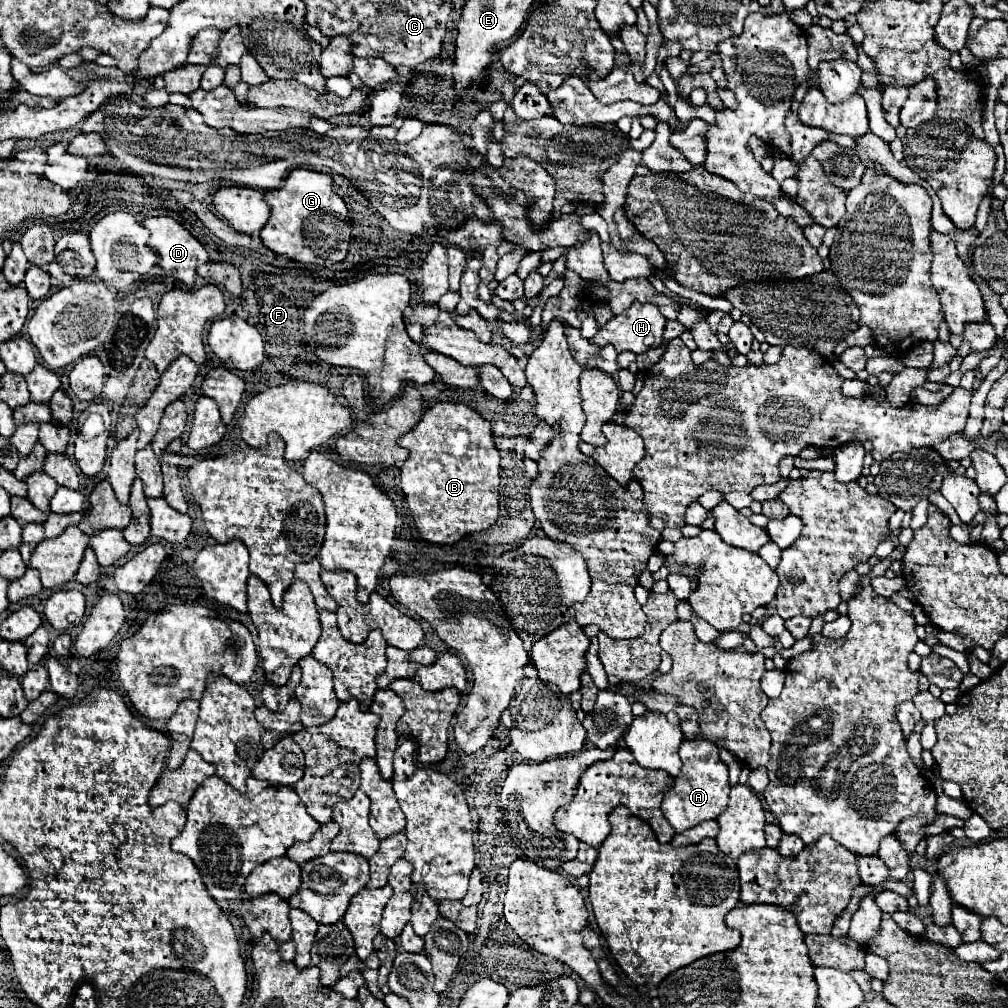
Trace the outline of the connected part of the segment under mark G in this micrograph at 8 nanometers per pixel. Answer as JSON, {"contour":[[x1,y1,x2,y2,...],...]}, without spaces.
{"contour":[[294,169,284,187,276,191,266,191,264,201,270,205,270,219,260,231,262,243,276,255,286,255,288,259,300,263,318,263,318,255,346,257,352,239,352,219,344,199,332,189,332,177,326,173,316,173,310,169]]}

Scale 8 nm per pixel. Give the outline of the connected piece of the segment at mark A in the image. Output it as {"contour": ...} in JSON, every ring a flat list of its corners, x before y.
{"contour":[[706,739,682,741,680,745,682,773,676,777,672,789,662,799,662,813,676,833,682,833,702,821,716,819,728,807,728,767,718,757,718,747]]}

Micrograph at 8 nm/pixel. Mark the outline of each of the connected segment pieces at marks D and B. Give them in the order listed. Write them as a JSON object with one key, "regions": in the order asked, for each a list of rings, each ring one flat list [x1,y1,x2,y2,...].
{"regions":[[[148,217,144,219,146,229,150,231,150,249,156,253,158,257,158,267,162,267,162,271,178,281,182,281,184,285,192,287,194,285,194,277,196,277,196,267,208,261,208,253,206,249,190,235,190,231,186,231,178,221,174,221,172,217]],[[436,403,424,413,416,427,398,439,398,445,410,451,408,461,404,461,400,469,400,483,424,541,452,545,464,535,484,531,496,523,500,511,500,453,494,447,490,423,474,409,462,403]]]}

